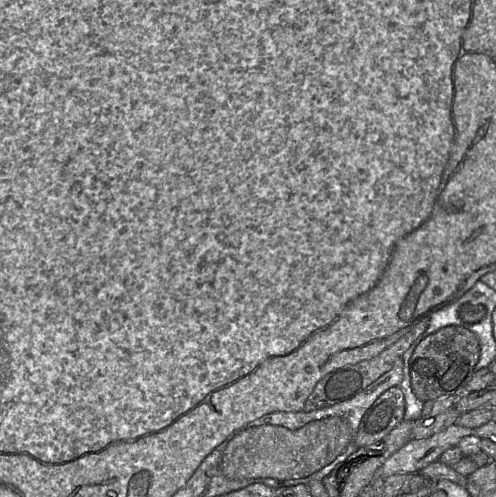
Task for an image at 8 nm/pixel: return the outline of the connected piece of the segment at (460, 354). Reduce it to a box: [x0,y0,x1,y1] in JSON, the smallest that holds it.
[409,325,480,403]

